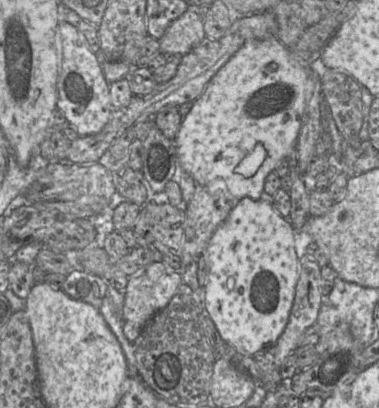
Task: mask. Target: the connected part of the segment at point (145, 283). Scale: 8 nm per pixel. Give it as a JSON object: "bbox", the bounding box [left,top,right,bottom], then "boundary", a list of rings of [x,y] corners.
{"bbox":[121,262,182,343],"boundary":[[[152,262],[143,272],[128,278],[127,286],[124,290],[124,305],[121,311],[123,332],[128,341],[132,343],[138,338],[150,319],[168,305],[182,282],[181,274],[170,270],[163,262]]]}

